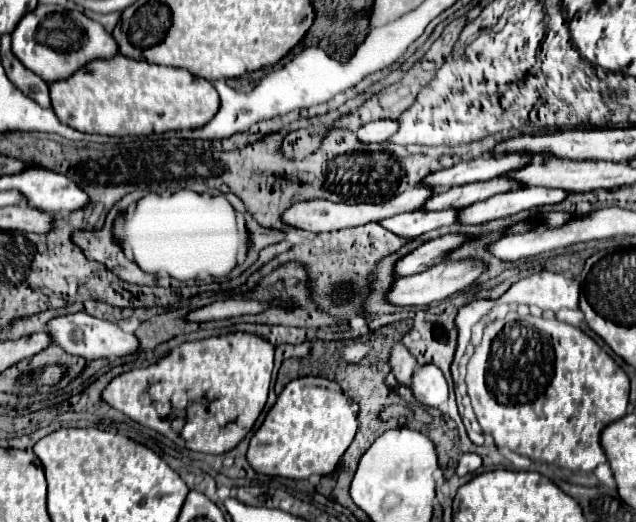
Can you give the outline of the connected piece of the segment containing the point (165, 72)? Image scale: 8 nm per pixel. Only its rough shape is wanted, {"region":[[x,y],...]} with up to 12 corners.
{"region":[[116,54],[50,82],[66,126],[136,136],[204,126],[212,82]]}

